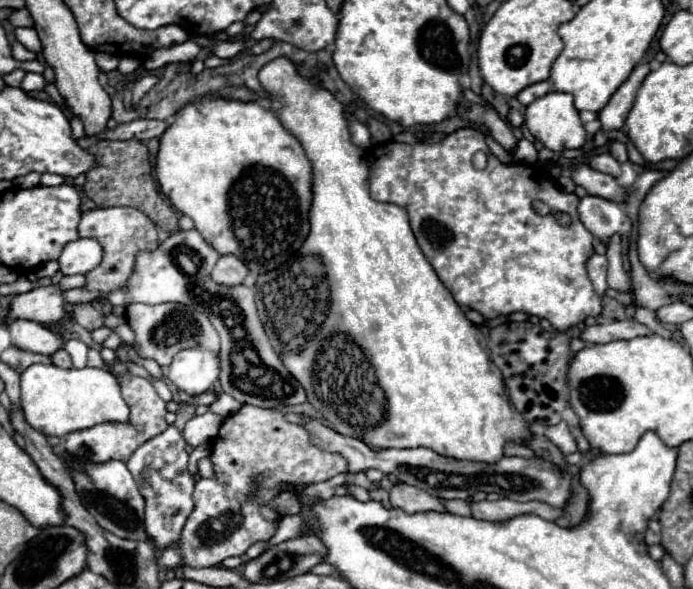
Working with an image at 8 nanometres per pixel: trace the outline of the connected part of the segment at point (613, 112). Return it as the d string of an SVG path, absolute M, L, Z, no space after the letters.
M649 62L637 64L633 68L633 72L629 74L629 78L609 98L607 106L599 112L599 120L601 120L601 128L603 130L619 130L625 124L625 118L627 118L631 106L633 106L635 94L639 90L643 78L649 74L649 70L651 70Z

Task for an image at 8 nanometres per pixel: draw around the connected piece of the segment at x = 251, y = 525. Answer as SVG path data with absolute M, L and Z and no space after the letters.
M249 404L225 418L211 442L209 458L215 476L197 480L195 510L181 532L181 546L173 544L161 554L161 568L175 570L183 564L193 568L219 566L229 556L241 556L251 544L269 540L275 534L277 526L265 520L259 508L269 506L287 484L311 486L347 472L347 460L341 454L317 448L307 430L287 422L283 412Z

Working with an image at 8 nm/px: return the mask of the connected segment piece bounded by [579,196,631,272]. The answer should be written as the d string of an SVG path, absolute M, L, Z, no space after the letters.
M585 196L579 202L579 216L581 222L587 226L587 230L599 238L603 244L611 240L611 236L621 238L623 246L623 264L625 270L631 272L631 264L627 258L627 248L629 248L629 236L631 236L631 220L623 212L623 208L611 200L599 198L599 196Z

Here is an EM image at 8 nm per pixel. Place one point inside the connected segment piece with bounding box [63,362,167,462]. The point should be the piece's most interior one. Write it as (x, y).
(109, 440)

